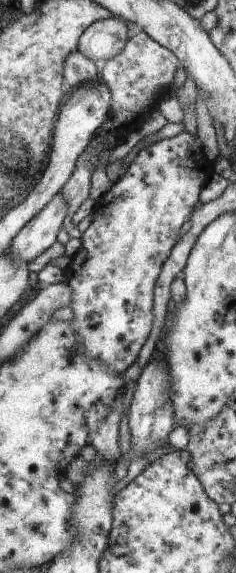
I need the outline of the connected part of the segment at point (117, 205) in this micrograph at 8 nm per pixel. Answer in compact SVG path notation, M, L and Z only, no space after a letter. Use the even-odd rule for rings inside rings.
M183 130L175 137L163 139L152 146L143 148L138 153L124 175L121 178L119 177L114 183L114 186L96 202L91 224L81 237L82 247L77 254L72 257L71 266L67 270L69 278L67 282L73 287L73 303L71 303L70 306L73 308L74 316L71 322L72 327L78 333L83 355L91 355L91 359L103 359L103 363L107 363L115 373L127 371L127 369L137 361L139 351L143 349L143 345L147 343L147 339L149 339L153 331L153 324L155 323L155 315L153 313L154 293L158 277L161 275L163 265L165 265L165 262L169 259L172 249L180 240L182 233L186 230L189 219L191 219L191 215L193 215L193 211L195 211L195 205L199 203L203 185L205 185L205 181L207 181L207 173L205 173L205 171L193 171L195 165L197 165L201 159L205 161L205 157L201 157L201 155L203 155L203 147L201 147L201 143L195 139L195 135L198 135L197 131L195 131L195 133L188 133Z

